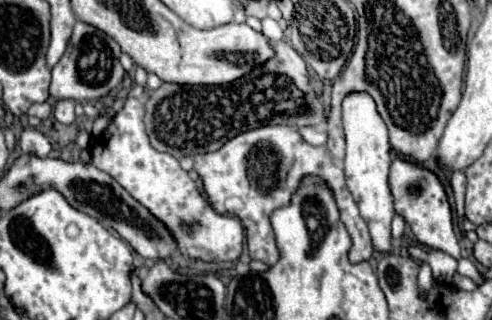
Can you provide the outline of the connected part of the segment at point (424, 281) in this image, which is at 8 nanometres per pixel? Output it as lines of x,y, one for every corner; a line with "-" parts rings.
422,263
420,265
420,275
418,275
418,287
422,293
426,293
434,283
434,277
432,277
432,271
430,271
430,265
428,263

